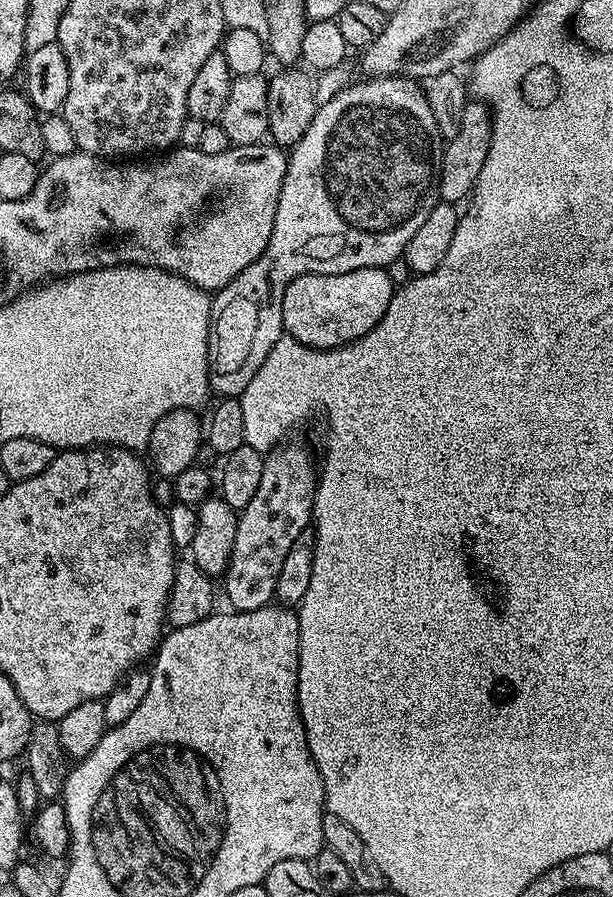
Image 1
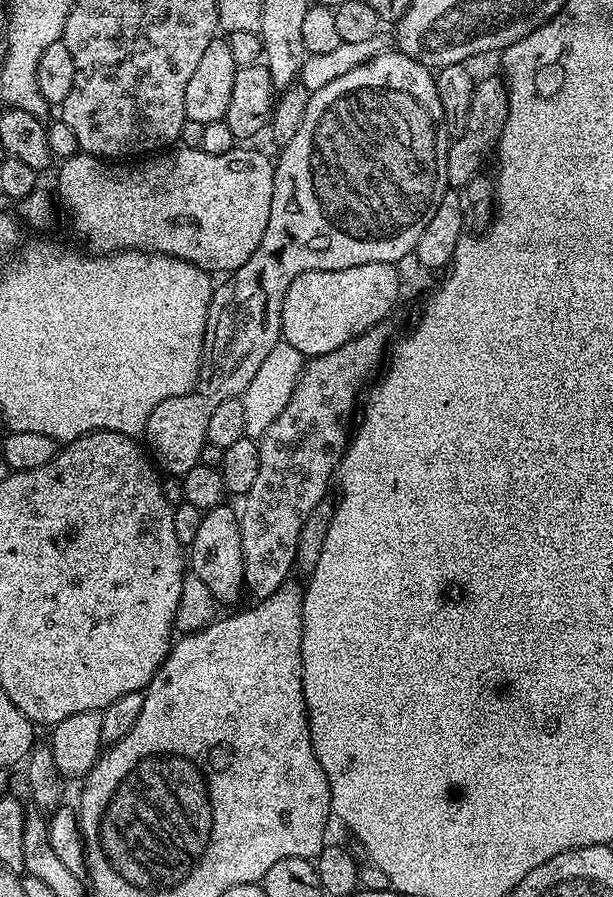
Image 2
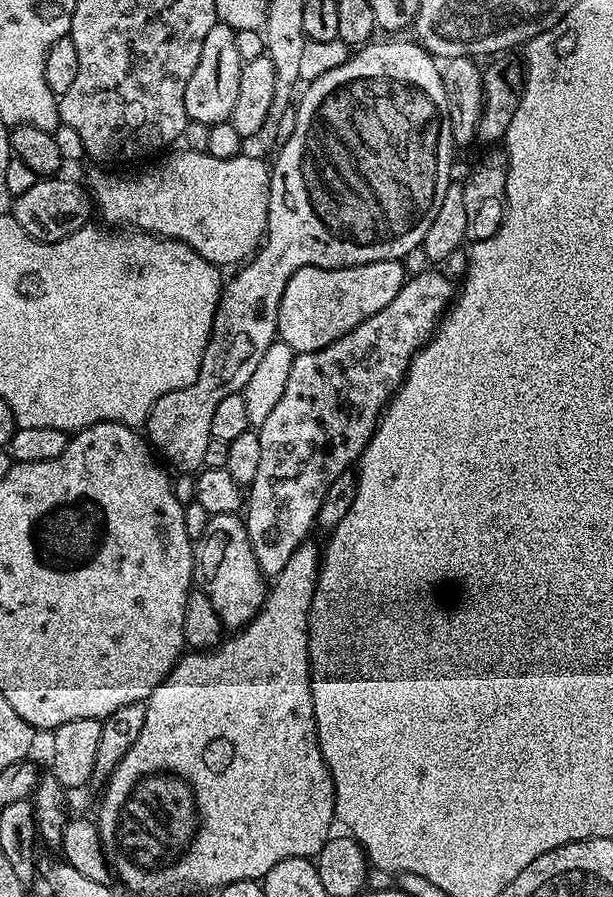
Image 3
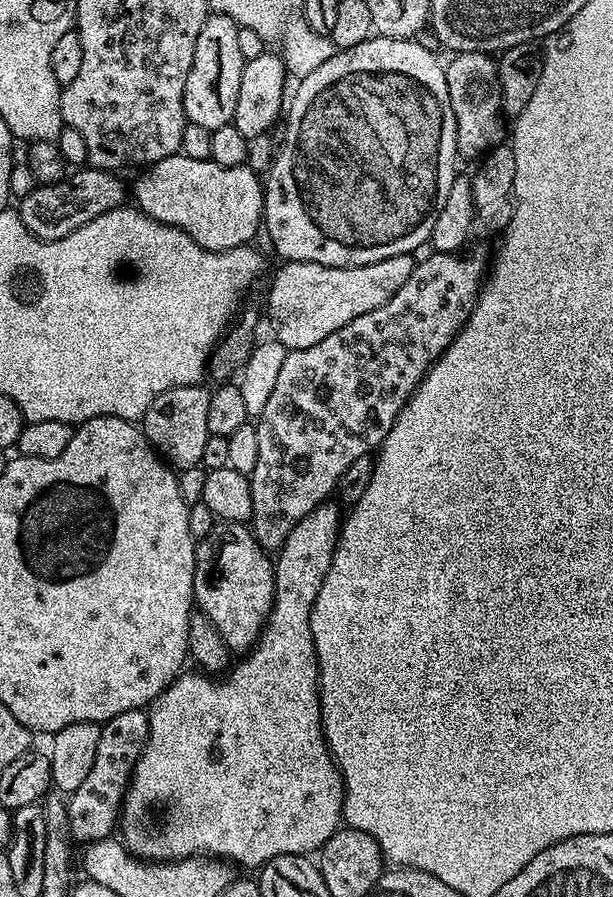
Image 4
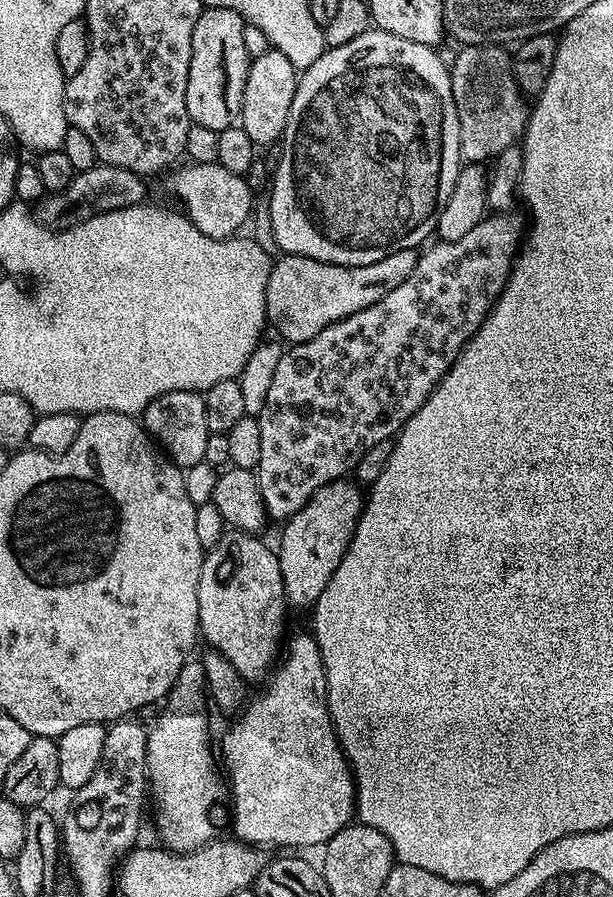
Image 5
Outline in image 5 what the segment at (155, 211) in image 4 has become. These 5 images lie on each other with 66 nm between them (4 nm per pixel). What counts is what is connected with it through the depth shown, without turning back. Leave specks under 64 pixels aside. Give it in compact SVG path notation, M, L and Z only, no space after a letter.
M189 163L187 167L172 180L172 188L180 199L179 207L184 215L210 238L226 240L235 237L252 212L254 192L248 188L245 177L226 170L218 163Z

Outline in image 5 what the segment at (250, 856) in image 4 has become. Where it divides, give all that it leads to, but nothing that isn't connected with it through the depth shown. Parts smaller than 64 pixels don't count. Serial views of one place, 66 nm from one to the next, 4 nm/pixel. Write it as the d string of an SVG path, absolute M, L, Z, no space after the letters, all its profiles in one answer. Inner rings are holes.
M341 478L319 488L308 499L306 506L302 506L302 510L283 521L278 555L284 596L293 609L308 610L318 602L334 570L338 570L338 562L342 562L350 546L352 532L356 529L365 503L366 496L361 485L351 479ZM300 632L297 636L289 635L287 637L286 647L283 649L278 663L272 668L270 675L267 677L266 683L263 685L265 688L257 696L255 693L245 703L242 711L233 719L237 720L225 730L220 744L218 740L218 752L222 757L222 768L226 773L227 783L230 785L230 824L231 827L236 827L235 835L239 839L253 846L273 844L274 847L280 848L276 850L300 850L296 848L308 848L311 844L323 846L328 843L328 839L334 834L338 834L338 830L342 830L347 824L353 823L354 820L356 811L356 777L352 774L352 765L349 764L348 757L344 755L344 750L340 746L340 739L336 737L336 731L330 718L326 670L322 662L322 654L318 650L318 642L315 635L305 632Z

